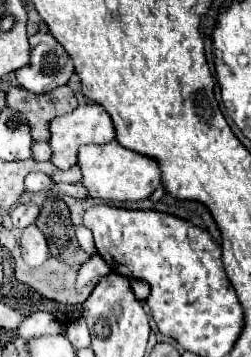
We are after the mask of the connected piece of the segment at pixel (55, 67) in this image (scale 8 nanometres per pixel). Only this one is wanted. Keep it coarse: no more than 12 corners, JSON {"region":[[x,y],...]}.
{"region":[[51,33],[29,37],[17,81],[47,93],[69,81],[73,61]]}

